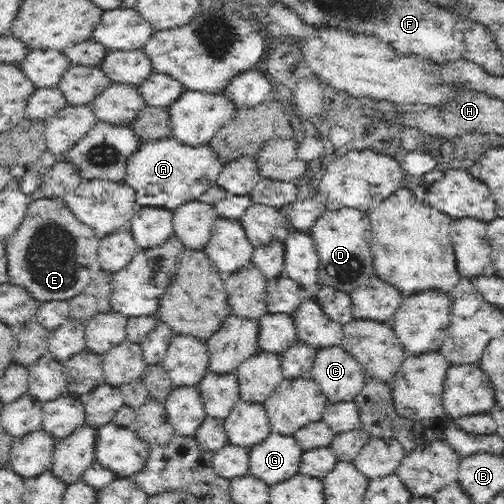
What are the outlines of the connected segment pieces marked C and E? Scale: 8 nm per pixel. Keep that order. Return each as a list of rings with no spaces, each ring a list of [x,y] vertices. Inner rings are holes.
[[[341,345],[318,352],[311,378],[330,403],[354,401],[366,381],[366,376],[352,355]]]
[[[60,197],[32,200],[26,208],[20,227],[13,235],[6,238],[4,243],[9,282],[26,289],[38,305],[52,301],[68,302],[71,298],[84,292],[96,277],[97,272],[101,271],[98,258],[101,238],[96,236],[91,227],[75,218],[73,212]]]

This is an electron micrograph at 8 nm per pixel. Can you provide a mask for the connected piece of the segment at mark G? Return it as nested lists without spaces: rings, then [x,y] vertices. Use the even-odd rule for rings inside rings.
[[[270,432],[260,444],[249,449],[249,474],[270,486],[298,473],[302,447],[295,437]]]

